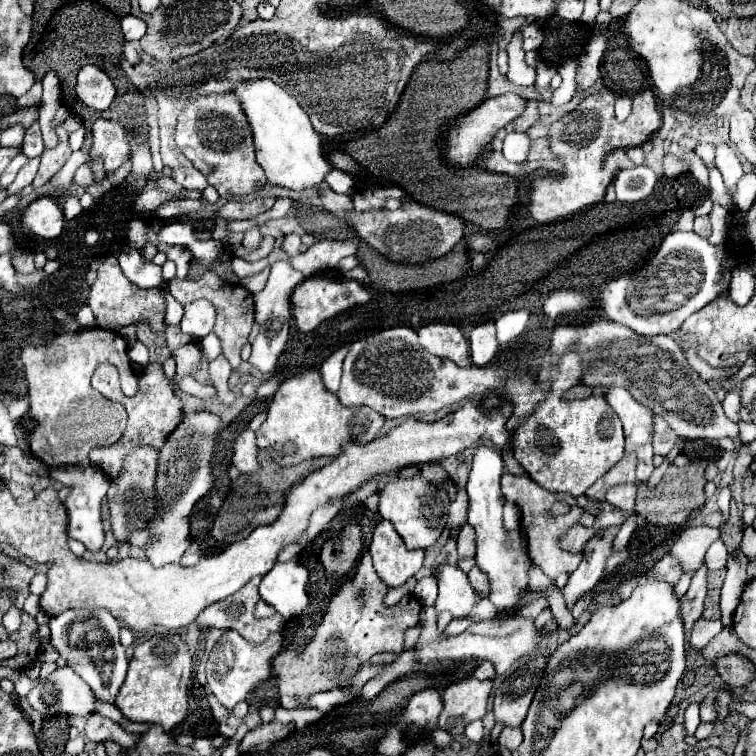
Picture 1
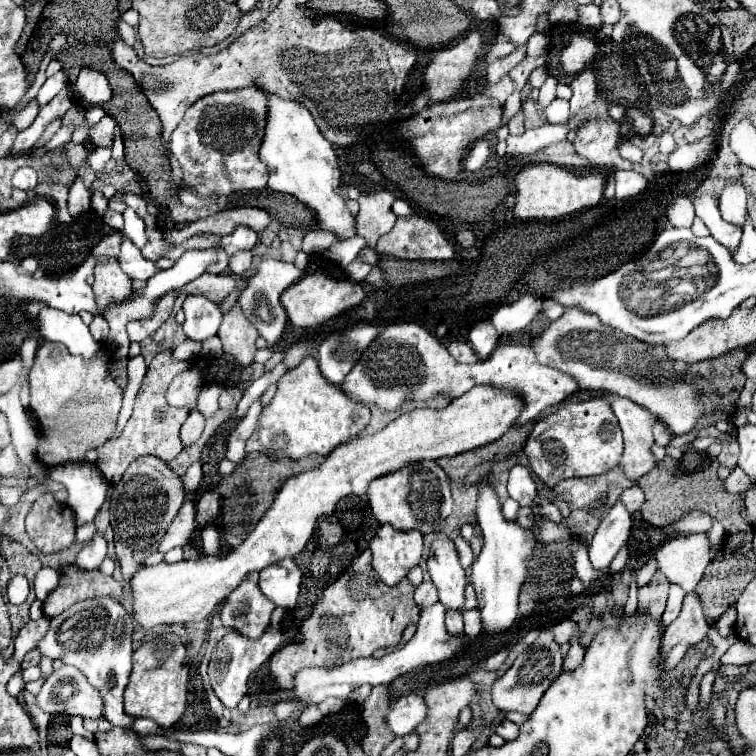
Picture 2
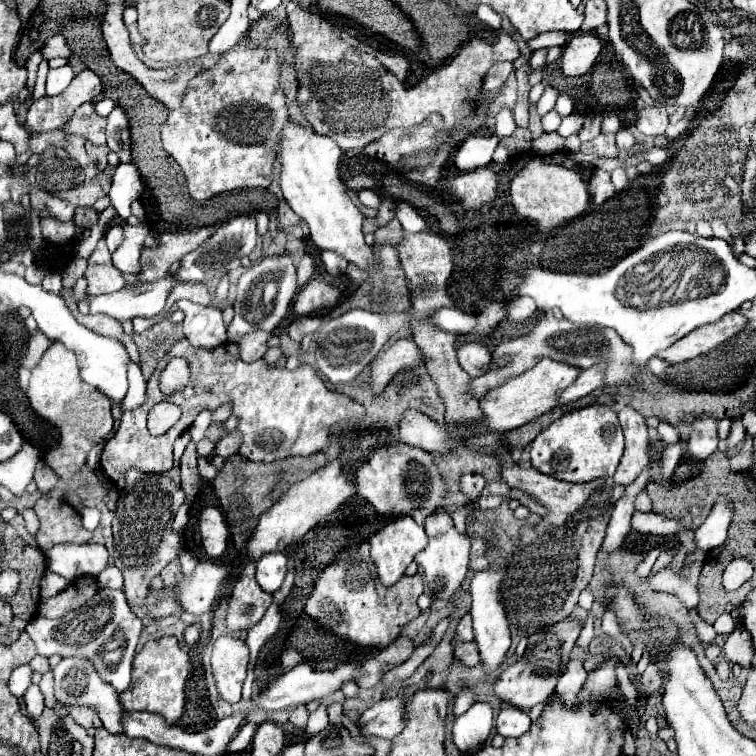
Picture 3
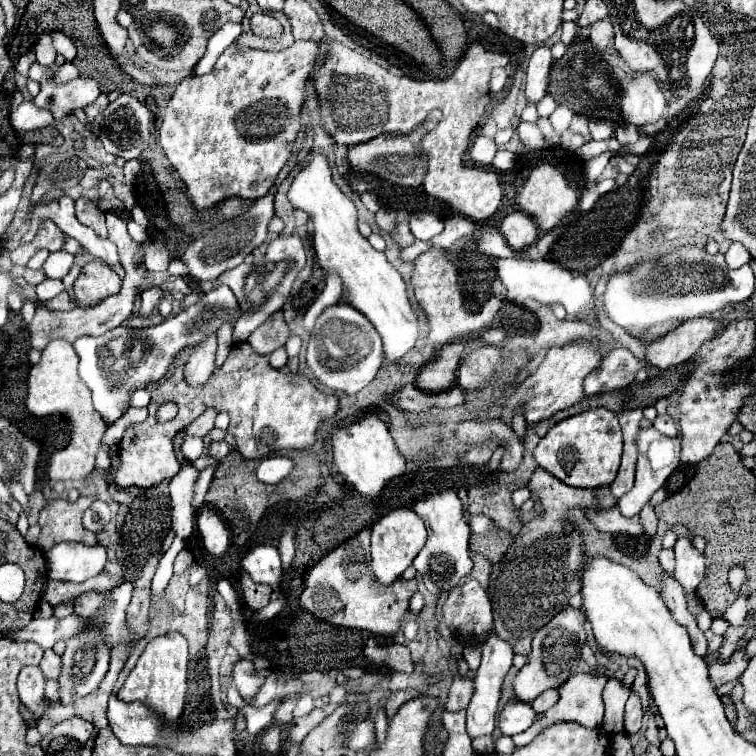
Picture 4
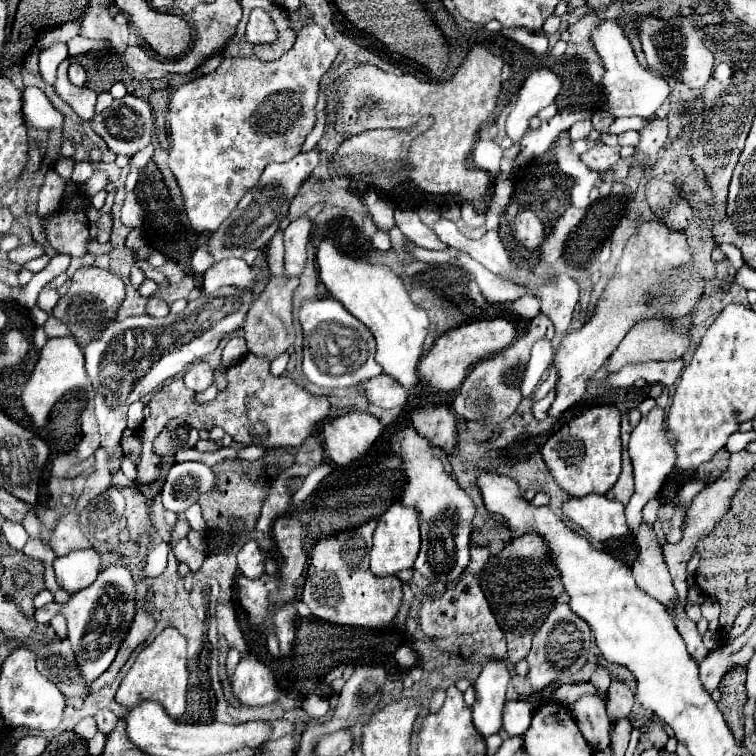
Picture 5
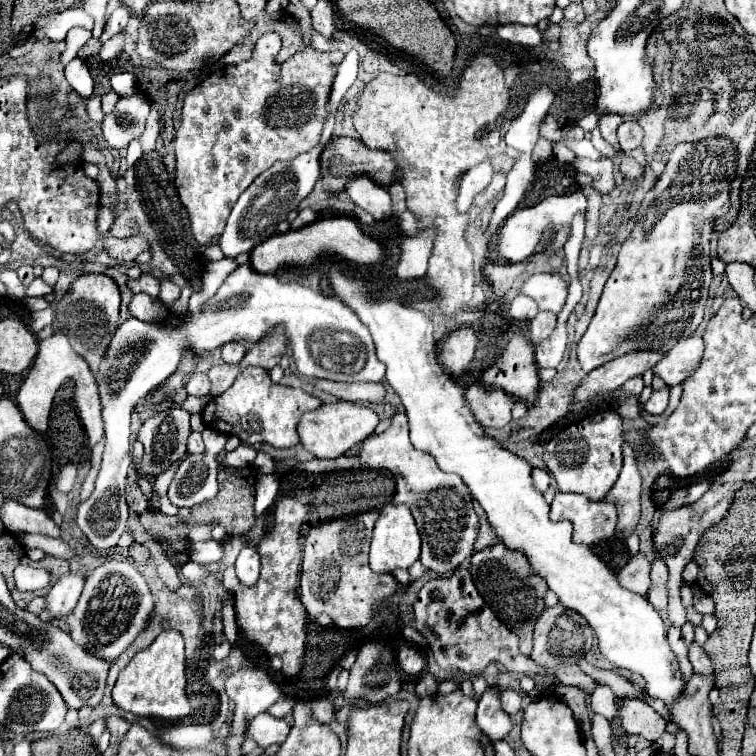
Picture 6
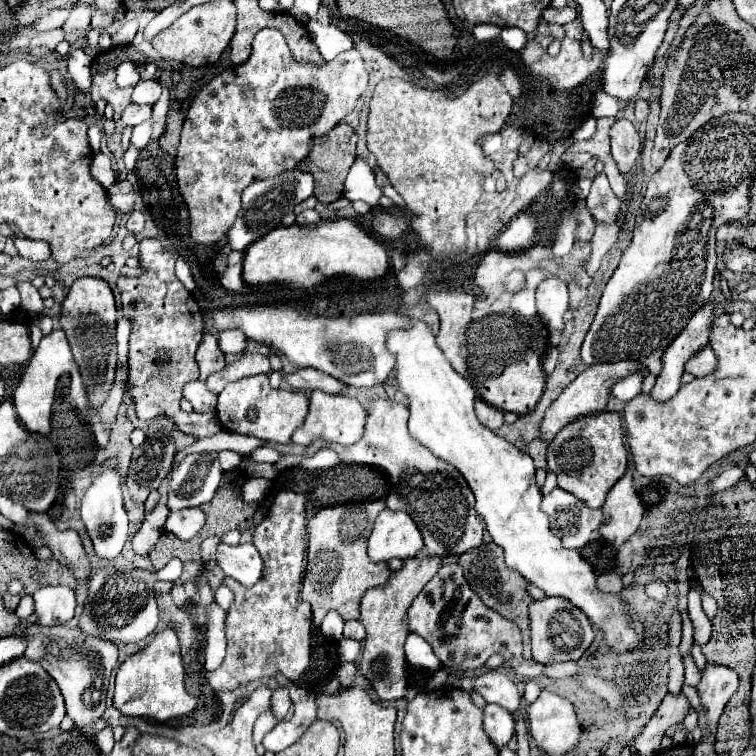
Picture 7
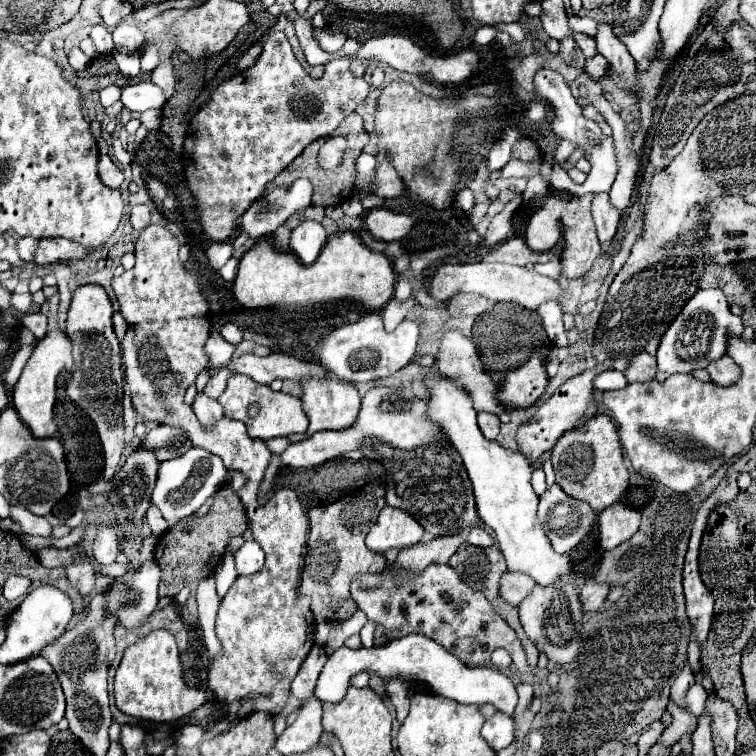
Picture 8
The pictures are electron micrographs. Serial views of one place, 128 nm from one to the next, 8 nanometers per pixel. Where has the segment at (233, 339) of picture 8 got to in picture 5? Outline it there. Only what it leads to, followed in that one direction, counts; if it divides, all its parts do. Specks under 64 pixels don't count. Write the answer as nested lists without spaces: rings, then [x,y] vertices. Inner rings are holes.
[[[234,336],[226,346],[224,346],[224,352],[222,352],[222,364],[224,368],[232,366],[234,362],[238,362],[244,354],[248,352],[246,344],[244,344],[244,338],[242,336]]]

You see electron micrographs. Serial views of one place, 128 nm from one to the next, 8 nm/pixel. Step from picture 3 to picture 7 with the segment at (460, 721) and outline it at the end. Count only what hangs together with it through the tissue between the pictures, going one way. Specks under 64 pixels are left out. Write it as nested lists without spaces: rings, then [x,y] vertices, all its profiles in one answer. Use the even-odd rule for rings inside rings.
[[[486,704],[484,706],[484,732],[490,736],[496,748],[506,746],[508,740],[514,736],[514,716],[496,704]]]

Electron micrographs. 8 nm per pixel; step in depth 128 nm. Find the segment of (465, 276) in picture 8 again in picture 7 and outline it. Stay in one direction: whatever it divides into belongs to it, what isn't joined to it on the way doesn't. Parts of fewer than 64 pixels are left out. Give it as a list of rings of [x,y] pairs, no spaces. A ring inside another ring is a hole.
[[[512,272],[510,276],[508,276],[508,280],[506,280],[506,288],[508,290],[512,290],[512,292],[518,292],[518,290],[522,290],[524,288],[524,274],[522,272]]]

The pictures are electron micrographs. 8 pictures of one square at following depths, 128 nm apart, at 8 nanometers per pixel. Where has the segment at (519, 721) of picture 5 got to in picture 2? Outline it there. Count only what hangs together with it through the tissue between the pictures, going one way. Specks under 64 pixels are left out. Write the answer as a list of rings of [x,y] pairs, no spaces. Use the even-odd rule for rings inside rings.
[[[502,720],[502,722],[496,726],[496,734],[502,736],[506,742],[516,740],[516,738],[518,738],[518,726],[512,724],[512,722],[508,722],[508,720]]]

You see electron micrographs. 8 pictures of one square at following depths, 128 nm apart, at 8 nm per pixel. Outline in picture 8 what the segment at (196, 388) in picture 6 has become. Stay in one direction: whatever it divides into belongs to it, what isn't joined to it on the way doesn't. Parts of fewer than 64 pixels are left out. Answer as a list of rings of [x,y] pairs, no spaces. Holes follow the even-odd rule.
[[[198,392],[194,402],[192,402],[192,410],[198,416],[200,424],[204,424],[204,428],[210,428],[216,420],[220,420],[224,416],[224,410],[220,408],[220,404],[212,398],[208,398],[204,392]]]

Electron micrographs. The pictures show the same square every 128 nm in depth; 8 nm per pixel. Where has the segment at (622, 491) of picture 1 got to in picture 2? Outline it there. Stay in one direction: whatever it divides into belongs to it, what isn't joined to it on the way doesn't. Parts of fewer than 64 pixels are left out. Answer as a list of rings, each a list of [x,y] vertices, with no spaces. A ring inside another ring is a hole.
[[[634,484],[632,488],[628,488],[628,490],[622,492],[620,502],[626,506],[626,510],[628,510],[630,514],[634,514],[634,512],[640,510],[640,506],[642,506],[642,502],[644,502],[644,492]]]

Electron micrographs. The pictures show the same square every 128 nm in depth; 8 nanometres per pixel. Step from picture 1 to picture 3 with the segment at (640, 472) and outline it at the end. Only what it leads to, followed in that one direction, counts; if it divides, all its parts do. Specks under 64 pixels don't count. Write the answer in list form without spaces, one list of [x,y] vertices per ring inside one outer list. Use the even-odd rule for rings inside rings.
[[[624,406],[618,412],[620,418],[620,426],[624,430],[624,438],[626,438],[626,450],[624,456],[616,468],[614,480],[618,484],[632,484],[638,474],[650,464],[650,450],[648,450],[648,426],[646,426],[646,418],[630,408]]]

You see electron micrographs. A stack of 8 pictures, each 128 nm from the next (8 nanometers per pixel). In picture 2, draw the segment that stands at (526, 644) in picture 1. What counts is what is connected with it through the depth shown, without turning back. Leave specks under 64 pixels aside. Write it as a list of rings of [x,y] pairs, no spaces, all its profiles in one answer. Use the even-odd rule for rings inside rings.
[[[440,602],[422,608],[420,620],[418,620],[418,630],[414,638],[400,650],[394,650],[382,658],[356,658],[352,662],[346,662],[342,666],[334,668],[304,668],[300,674],[296,674],[296,686],[294,686],[294,698],[318,704],[324,698],[340,698],[346,700],[352,690],[356,690],[362,684],[378,686],[378,684],[390,684],[394,678],[418,668],[418,666],[428,666],[428,664],[440,664],[456,654],[464,652],[472,640],[468,636],[452,636],[448,634],[444,626],[444,606]]]

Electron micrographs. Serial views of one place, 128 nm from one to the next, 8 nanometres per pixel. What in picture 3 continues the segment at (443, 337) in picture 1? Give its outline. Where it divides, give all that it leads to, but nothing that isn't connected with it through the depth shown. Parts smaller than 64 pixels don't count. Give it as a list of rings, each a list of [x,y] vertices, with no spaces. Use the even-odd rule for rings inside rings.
[[[476,342],[462,344],[456,350],[456,354],[458,354],[458,362],[460,362],[462,370],[466,370],[472,378],[476,378],[480,374],[480,368],[484,368],[484,364],[488,364],[488,360],[492,358],[490,350]]]

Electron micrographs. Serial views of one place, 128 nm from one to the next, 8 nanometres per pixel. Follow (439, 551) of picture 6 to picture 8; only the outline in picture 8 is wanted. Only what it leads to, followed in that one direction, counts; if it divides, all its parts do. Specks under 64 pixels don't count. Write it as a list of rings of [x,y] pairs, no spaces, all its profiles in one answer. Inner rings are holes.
[[[374,386],[362,398],[358,422],[344,432],[316,432],[302,442],[290,444],[282,454],[282,466],[310,468],[342,452],[360,450],[364,458],[378,460],[386,468],[386,504],[408,512],[434,538],[468,530],[466,544],[492,546],[494,538],[486,532],[476,512],[472,486],[464,464],[450,444],[424,420],[424,400],[406,388]]]

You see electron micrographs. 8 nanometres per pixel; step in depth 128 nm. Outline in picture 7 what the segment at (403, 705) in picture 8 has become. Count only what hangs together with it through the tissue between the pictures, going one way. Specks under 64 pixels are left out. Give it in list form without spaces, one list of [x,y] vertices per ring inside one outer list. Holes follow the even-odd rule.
[[[414,558],[404,560],[400,572],[394,572],[386,586],[370,588],[360,604],[360,622],[366,628],[364,650],[360,660],[360,674],[372,684],[380,700],[396,700],[404,696],[406,690],[406,660],[404,660],[404,640],[410,634],[408,630],[408,608],[412,600],[420,594],[426,582],[436,574],[440,568],[442,558]]]

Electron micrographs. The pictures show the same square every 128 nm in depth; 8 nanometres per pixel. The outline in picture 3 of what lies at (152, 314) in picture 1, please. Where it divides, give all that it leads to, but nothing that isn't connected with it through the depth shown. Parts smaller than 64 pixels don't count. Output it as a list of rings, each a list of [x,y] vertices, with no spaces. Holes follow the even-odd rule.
[[[98,242],[96,250],[88,258],[88,270],[86,270],[84,276],[88,280],[88,294],[92,294],[92,296],[110,294],[110,292],[124,288],[124,276],[112,264],[106,242],[104,244]]]

